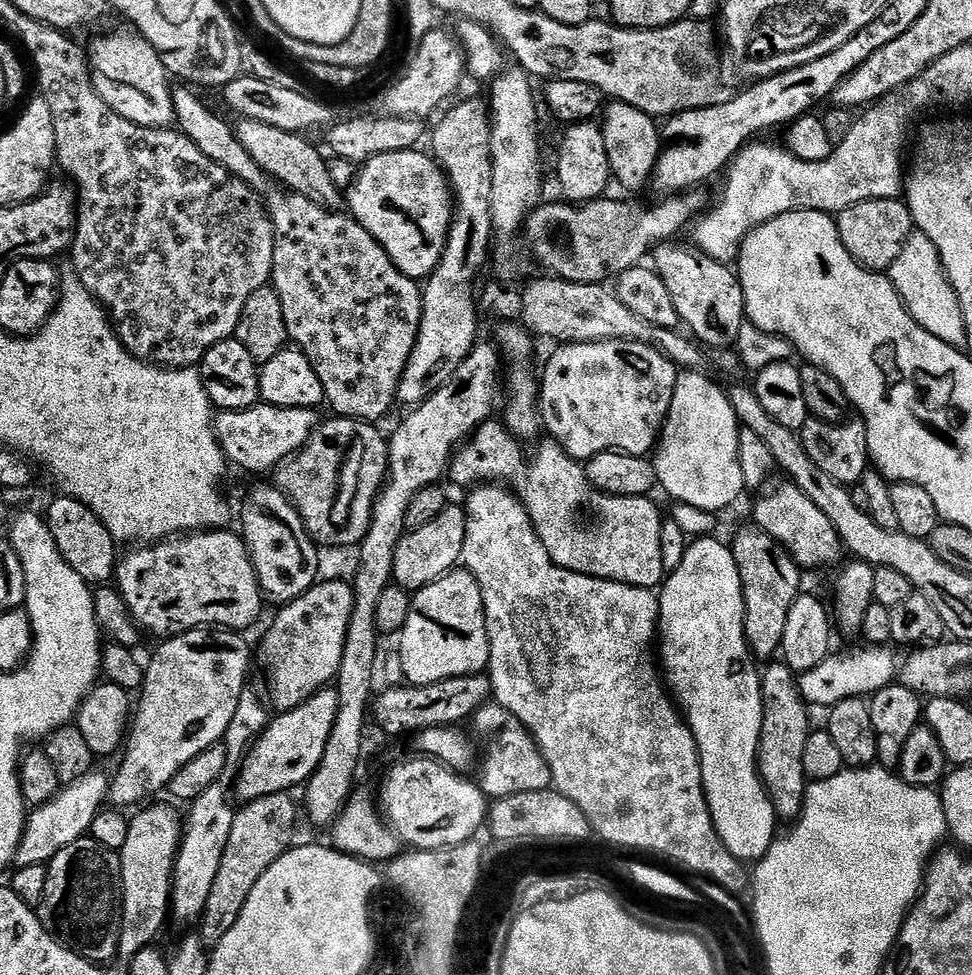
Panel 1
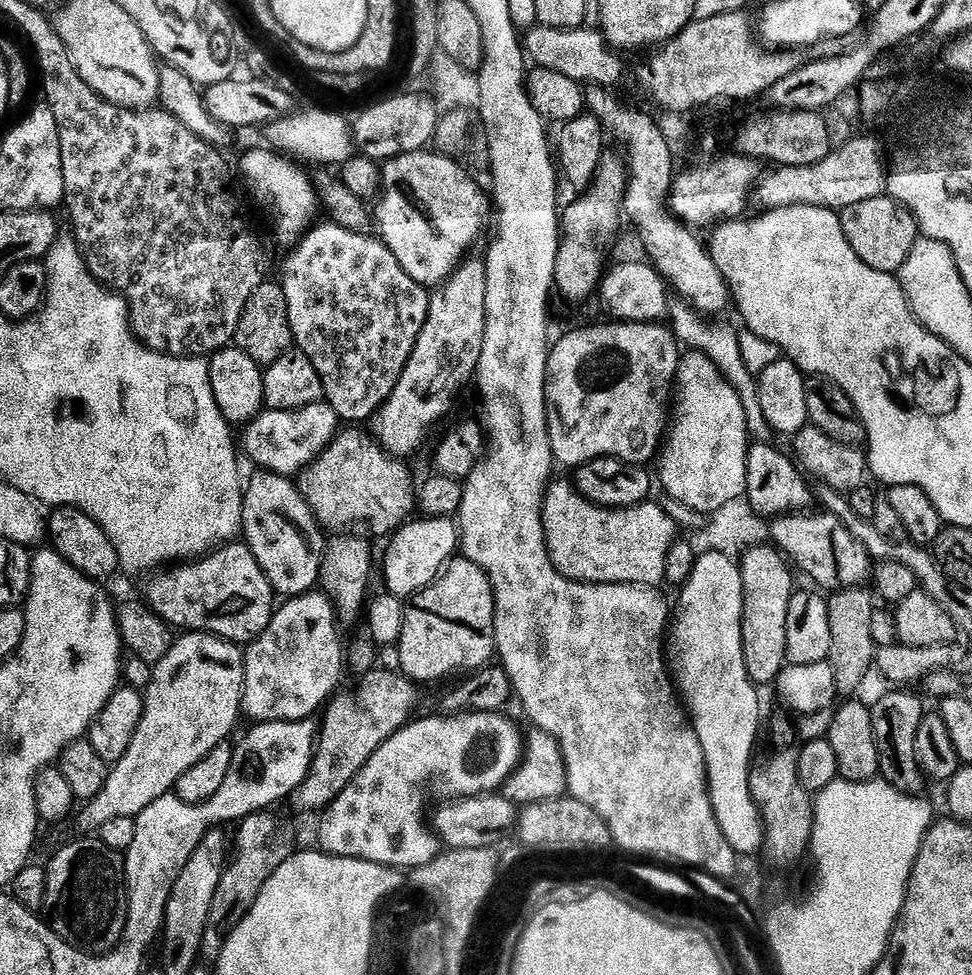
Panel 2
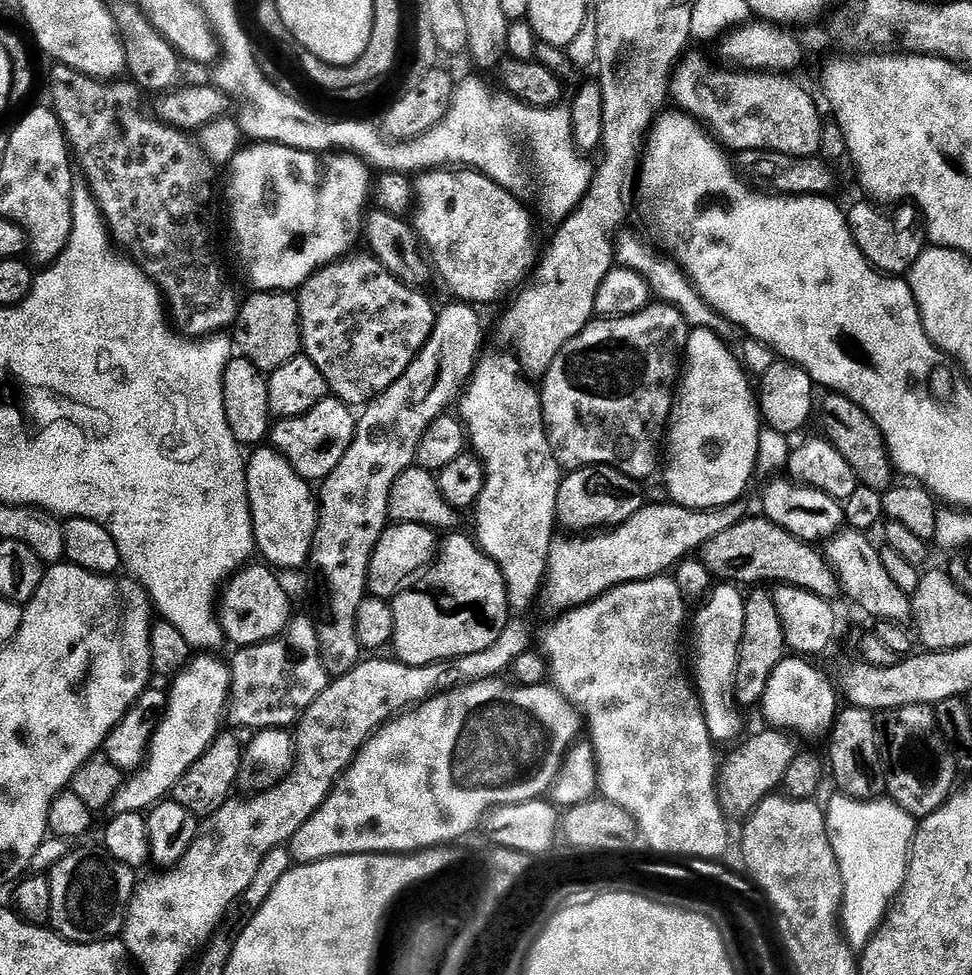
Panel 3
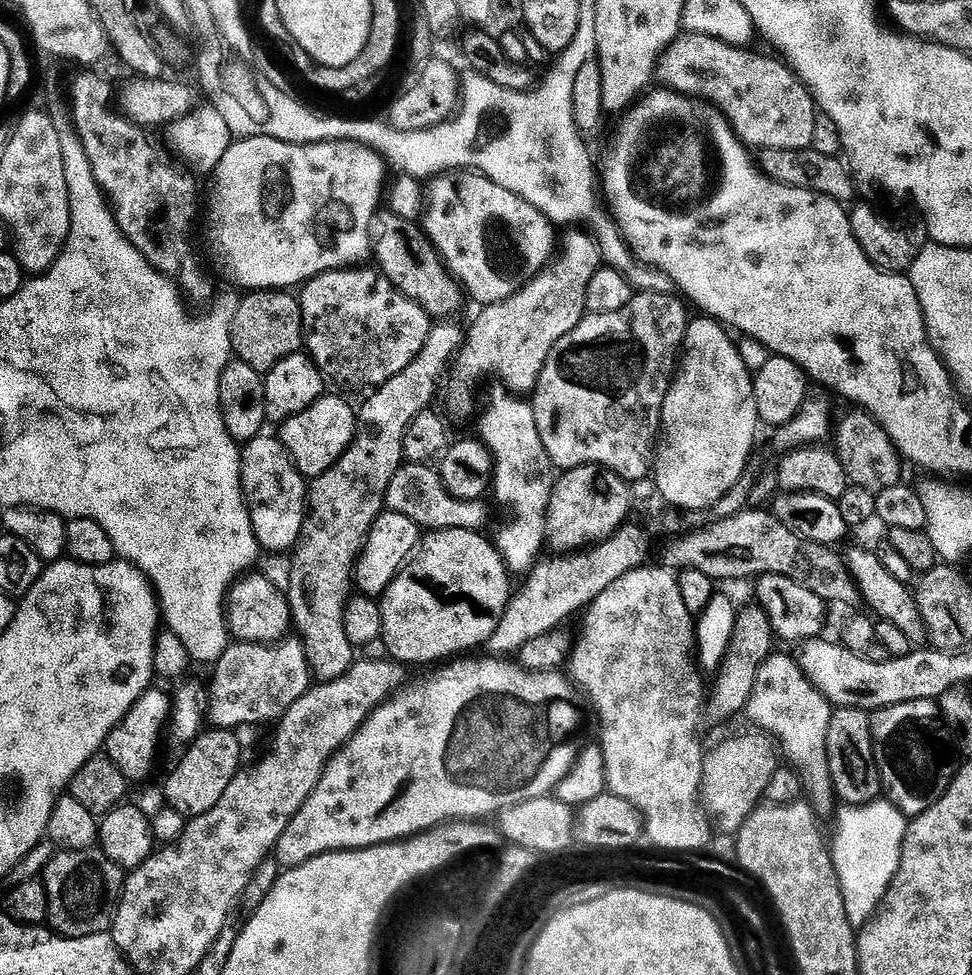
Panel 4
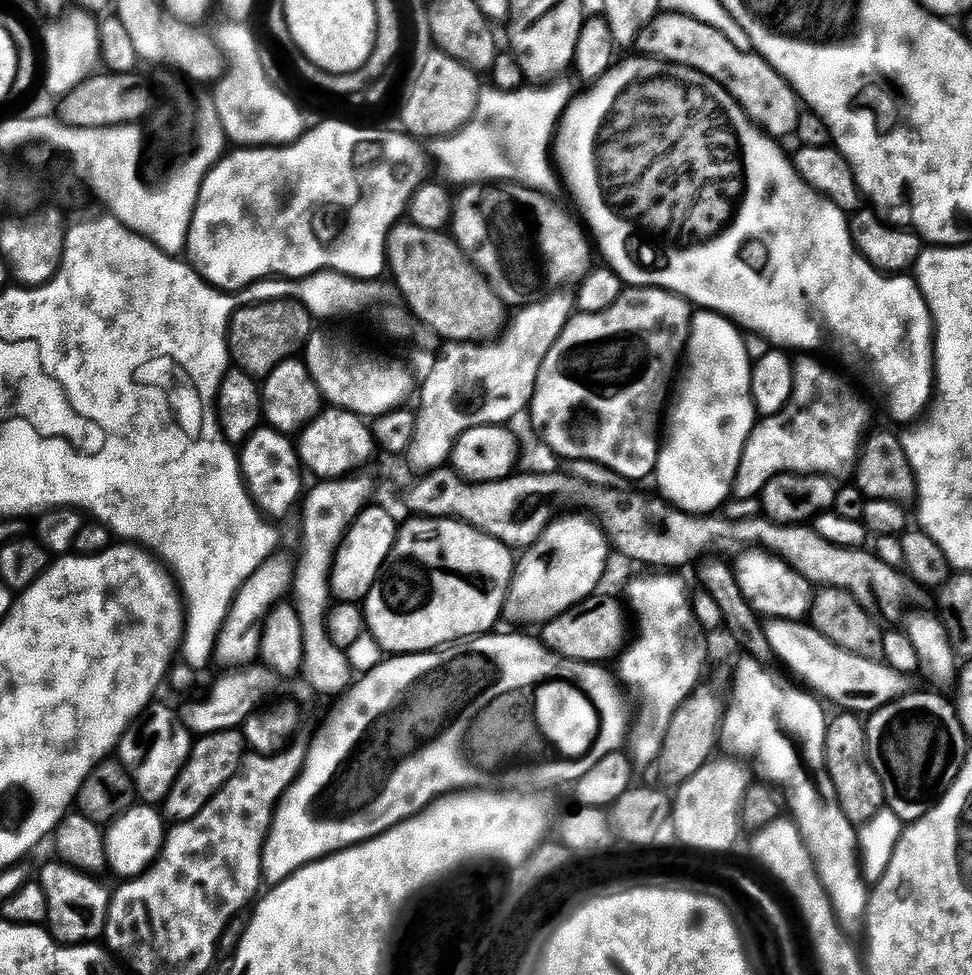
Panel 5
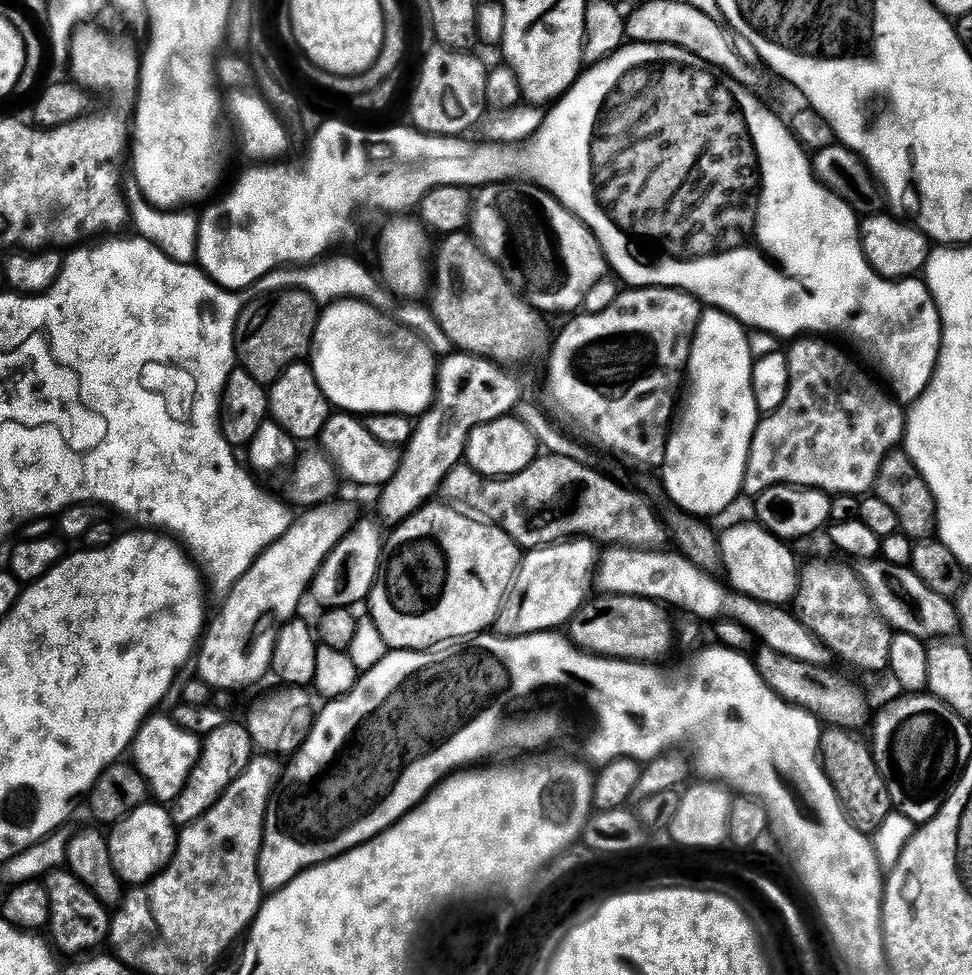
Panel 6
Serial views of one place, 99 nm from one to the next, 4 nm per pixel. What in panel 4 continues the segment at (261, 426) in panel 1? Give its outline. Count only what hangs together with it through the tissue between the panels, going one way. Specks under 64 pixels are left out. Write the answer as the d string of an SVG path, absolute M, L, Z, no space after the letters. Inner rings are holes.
M325 396L307 408L298 416L283 421L279 425L278 438L292 455L296 469L306 478L325 476L353 446L353 441L358 435L358 412L351 408L340 396Z

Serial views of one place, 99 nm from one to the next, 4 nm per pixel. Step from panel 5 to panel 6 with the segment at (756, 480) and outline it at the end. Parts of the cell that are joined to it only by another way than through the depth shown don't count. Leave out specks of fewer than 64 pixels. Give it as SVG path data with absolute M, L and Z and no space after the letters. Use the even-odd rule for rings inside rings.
M796 338L786 348L790 386L786 390L786 398L782 398L782 406L767 413L756 425L742 481L743 491L749 492L749 497L755 498L776 484L794 484L797 488L817 488L829 494L859 497L873 487L881 461L903 441L906 412L899 403L888 412L882 412L880 426L852 430L848 424L830 424L836 422L836 418L830 420L830 416L822 416L822 412L814 410L814 404L808 402L810 394L798 390L798 376L804 376L804 368L822 368L826 376L852 376L857 370L858 374L865 371L842 349L824 340L827 339ZM840 428L844 428L844 432L832 432Z

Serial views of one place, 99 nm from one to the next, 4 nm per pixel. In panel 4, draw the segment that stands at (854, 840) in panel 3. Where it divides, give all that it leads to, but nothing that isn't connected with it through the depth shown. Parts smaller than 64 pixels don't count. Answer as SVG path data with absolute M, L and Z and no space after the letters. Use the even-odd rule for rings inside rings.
M884 798L877 800L875 804L848 806L843 811L836 824L834 863L836 877L840 880L840 889L846 902L846 914L852 927L859 930L876 912L892 879L896 877L909 821L903 812L899 812Z

